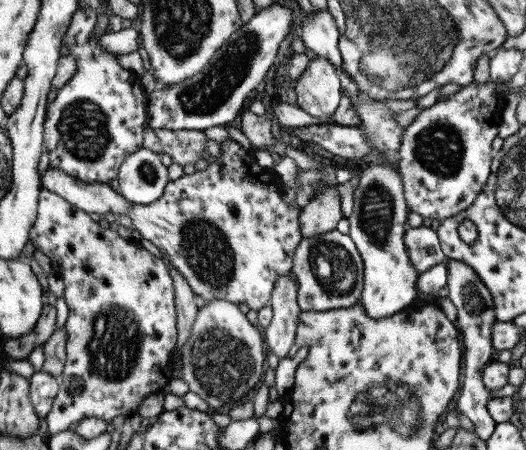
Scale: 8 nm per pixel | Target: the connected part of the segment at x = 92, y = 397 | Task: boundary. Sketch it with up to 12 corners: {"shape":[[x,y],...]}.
{"shape":[[44,188],[29,236],[65,284],[51,434],[173,377],[165,262]]}

